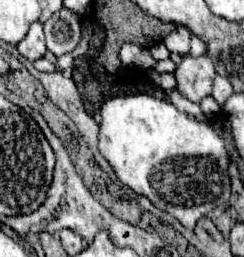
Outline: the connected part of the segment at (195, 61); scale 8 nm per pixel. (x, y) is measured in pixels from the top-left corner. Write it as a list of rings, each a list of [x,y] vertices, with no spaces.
[[[184,55],[182,63],[176,67],[176,91],[190,99],[192,103],[200,103],[204,97],[212,93],[212,81],[214,81],[214,65],[212,61],[202,55],[202,57],[192,57]]]

